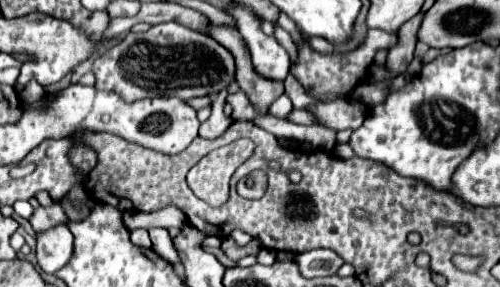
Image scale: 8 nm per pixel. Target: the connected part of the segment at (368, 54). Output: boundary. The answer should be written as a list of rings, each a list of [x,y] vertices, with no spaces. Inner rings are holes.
[[[371,29],[369,35],[367,35],[367,41],[351,51],[351,53],[345,53],[345,55],[321,55],[321,53],[315,53],[309,49],[307,45],[307,39],[303,43],[303,47],[299,49],[299,59],[297,59],[297,65],[291,67],[291,73],[307,87],[307,91],[313,95],[313,97],[319,97],[323,101],[331,101],[337,97],[337,93],[347,93],[351,91],[359,79],[366,78],[367,67],[369,67],[374,58],[379,46],[393,47],[398,41],[398,33],[390,34],[385,31],[377,31],[377,29]]]

